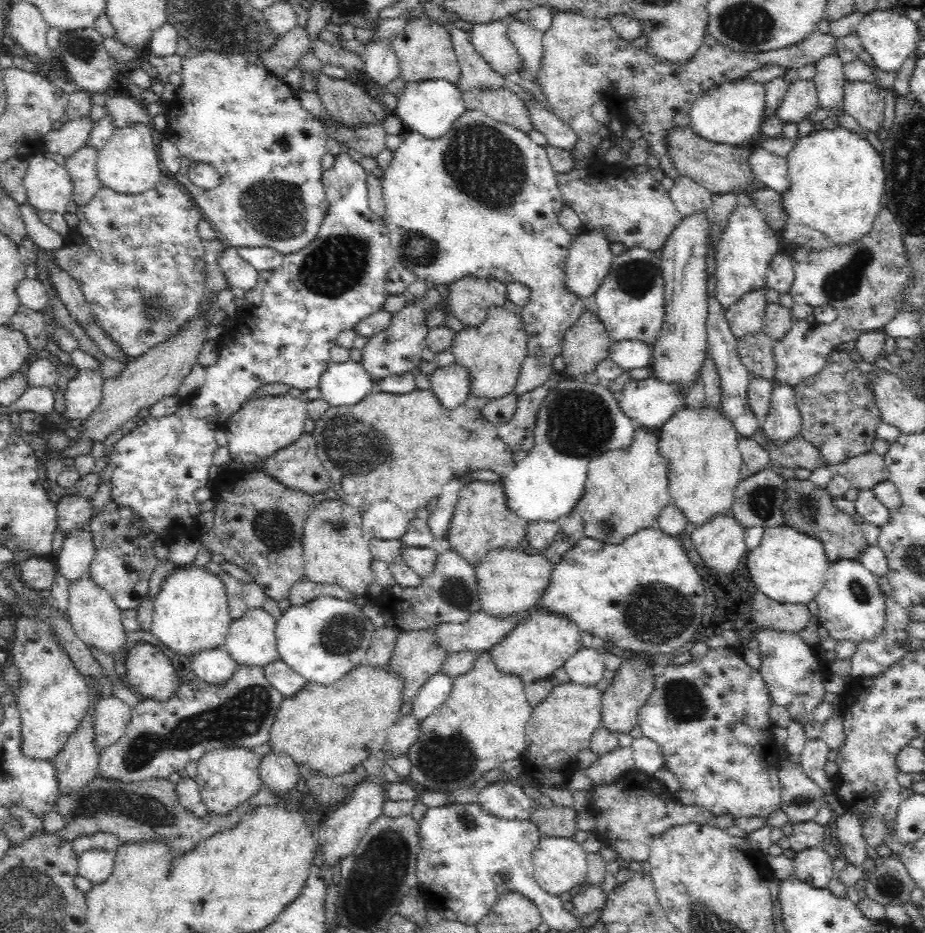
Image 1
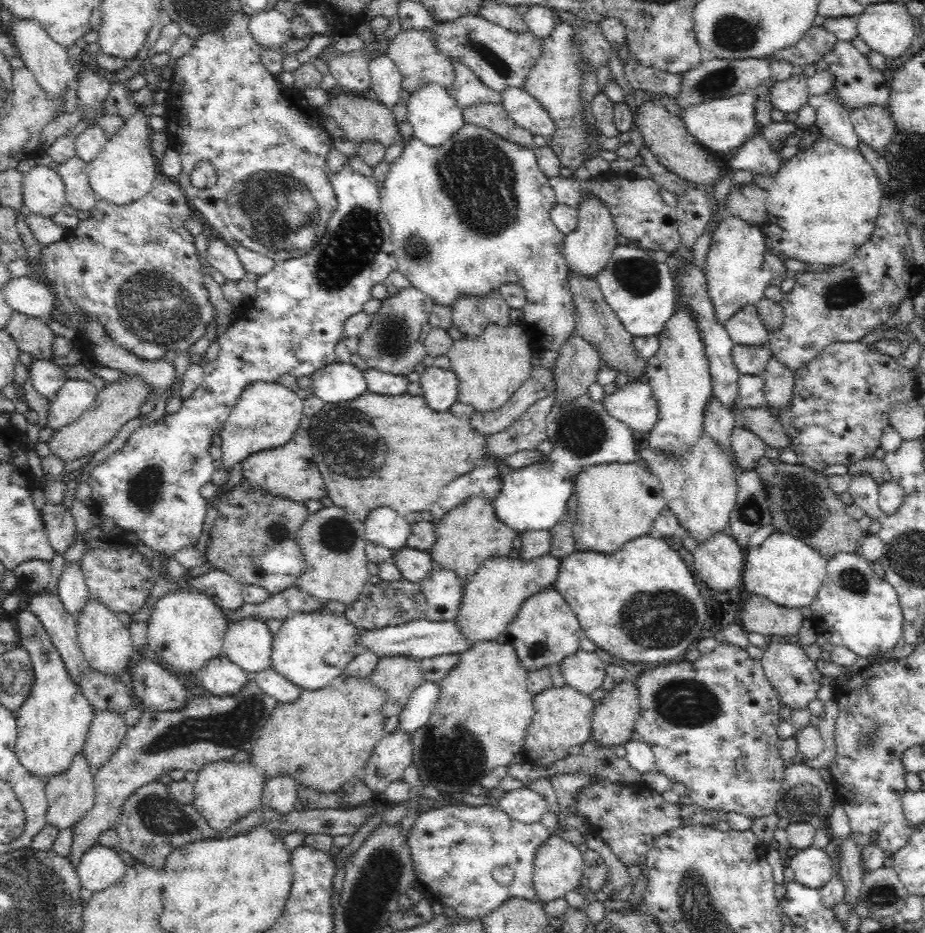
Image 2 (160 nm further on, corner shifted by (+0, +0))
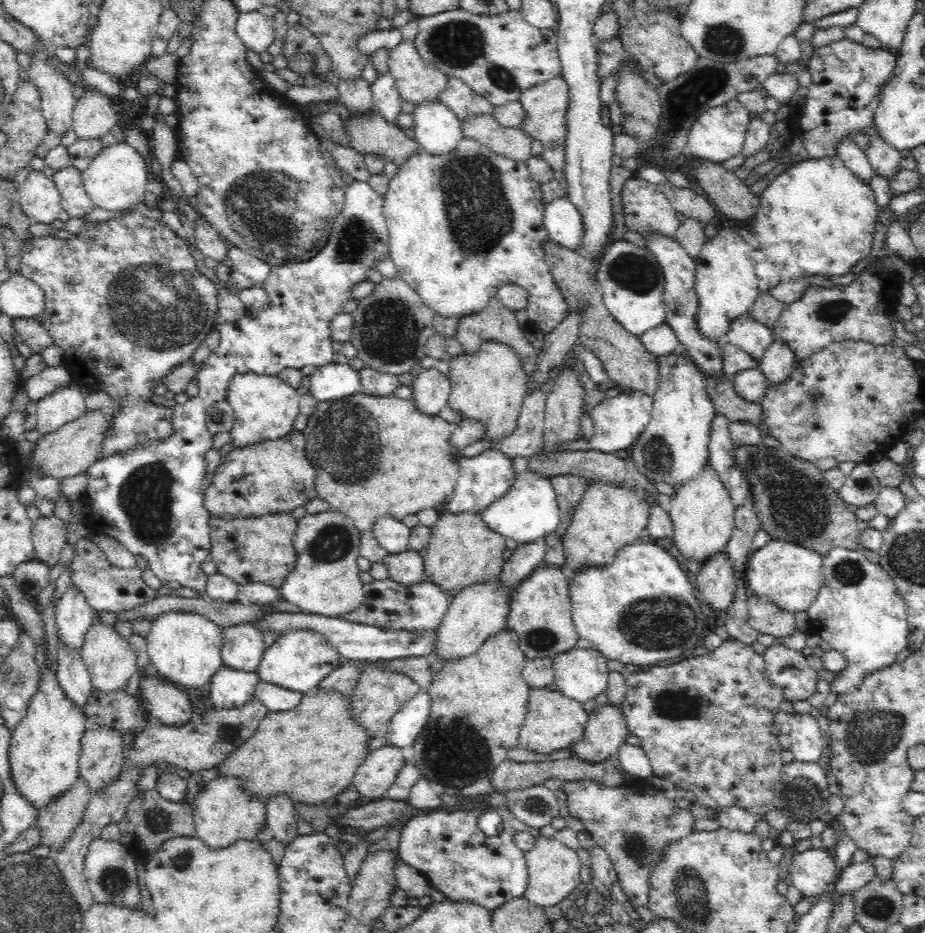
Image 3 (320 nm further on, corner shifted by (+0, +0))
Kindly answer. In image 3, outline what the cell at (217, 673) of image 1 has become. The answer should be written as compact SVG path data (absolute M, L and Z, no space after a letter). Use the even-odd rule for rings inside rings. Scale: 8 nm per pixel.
M222 666L212 675L208 684L210 698L217 709L239 707L254 696L258 673Z

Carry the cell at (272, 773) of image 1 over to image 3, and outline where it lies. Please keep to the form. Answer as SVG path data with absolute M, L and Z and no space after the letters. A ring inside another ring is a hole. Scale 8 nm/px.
M276 793L265 802L265 824L273 838L284 845L292 842L299 834L296 831L295 802L286 793Z

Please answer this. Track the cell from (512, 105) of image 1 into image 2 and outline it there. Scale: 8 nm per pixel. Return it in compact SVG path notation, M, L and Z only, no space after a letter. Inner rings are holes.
M502 100L497 103L488 101L487 103L465 106L463 116L464 121L469 122L469 124L483 126L483 128L498 133L504 139L518 141L520 145L534 148L534 135L516 124L505 111Z

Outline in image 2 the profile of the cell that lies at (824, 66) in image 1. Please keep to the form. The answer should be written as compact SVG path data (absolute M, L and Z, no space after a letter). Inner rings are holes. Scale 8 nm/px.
M832 87L822 94L810 96L808 102L816 110L818 118L815 126L820 129L823 138L858 149L859 136L849 118L848 107L844 105L842 96L838 95L838 89Z

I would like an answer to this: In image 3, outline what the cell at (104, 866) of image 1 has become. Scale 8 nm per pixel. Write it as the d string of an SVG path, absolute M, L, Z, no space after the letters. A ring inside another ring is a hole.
M102 838L94 840L85 856L83 873L86 884L92 891L94 902L120 903L122 905L140 905L140 889L138 886L137 864L130 852L116 840L106 842Z

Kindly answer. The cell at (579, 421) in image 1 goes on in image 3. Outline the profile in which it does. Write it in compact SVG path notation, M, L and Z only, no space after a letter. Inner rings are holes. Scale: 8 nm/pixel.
M522 472L514 476L512 486L504 496L491 503L481 514L484 523L506 539L528 544L542 537L550 537L561 523L561 512L553 480L539 473Z

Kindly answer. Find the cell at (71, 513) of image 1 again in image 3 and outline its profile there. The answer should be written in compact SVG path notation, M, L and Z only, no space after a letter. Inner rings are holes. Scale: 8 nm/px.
M53 514L35 521L32 535L36 558L44 561L50 569L60 562L60 552L66 546L66 523Z

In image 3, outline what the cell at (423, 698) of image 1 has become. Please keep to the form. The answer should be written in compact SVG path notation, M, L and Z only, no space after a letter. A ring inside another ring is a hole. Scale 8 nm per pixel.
M420 689L407 700L388 724L386 739L399 748L413 746L430 716L430 695L427 689Z

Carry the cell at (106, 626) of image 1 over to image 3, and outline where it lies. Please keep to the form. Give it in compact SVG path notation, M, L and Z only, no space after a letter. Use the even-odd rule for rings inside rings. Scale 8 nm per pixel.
M91 622L88 630L84 633L84 640L81 646L81 656L84 664L88 667L92 686L102 691L113 691L125 688L129 678L137 668L137 656L132 650L126 638L122 638L114 625L104 624L104 622Z

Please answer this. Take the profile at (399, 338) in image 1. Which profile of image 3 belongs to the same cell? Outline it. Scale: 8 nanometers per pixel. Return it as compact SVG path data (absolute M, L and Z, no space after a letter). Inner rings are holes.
M383 278L375 284L374 292L360 300L352 312L355 326L350 342L364 366L398 376L427 355L425 342L435 333L434 313L407 282L400 278Z

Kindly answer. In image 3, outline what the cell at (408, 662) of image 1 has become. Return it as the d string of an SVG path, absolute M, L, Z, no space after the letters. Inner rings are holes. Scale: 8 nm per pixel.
M368 663L364 667L356 690L350 696L350 703L352 703L350 712L362 727L366 727L369 736L372 738L384 737L391 718L400 712L401 706L420 689L421 686L412 677L408 677L400 671L392 671L391 668L386 668L384 665Z

